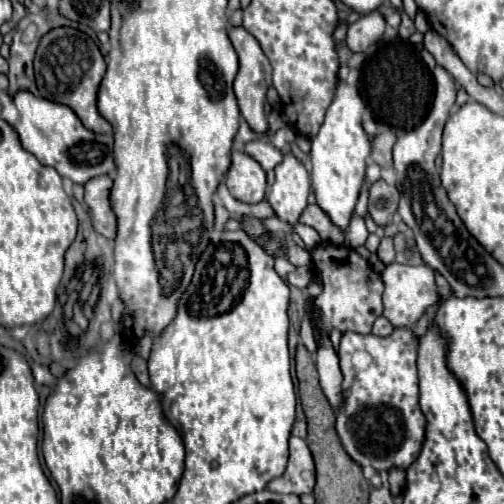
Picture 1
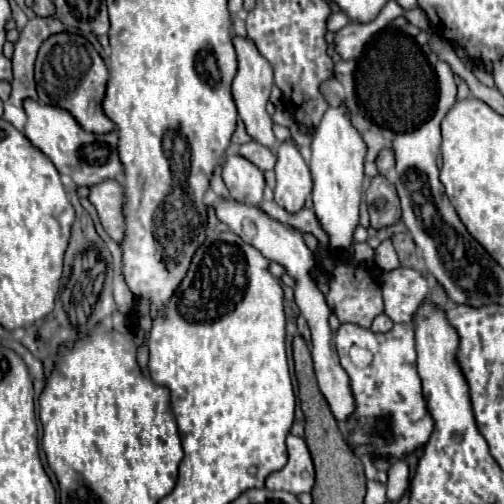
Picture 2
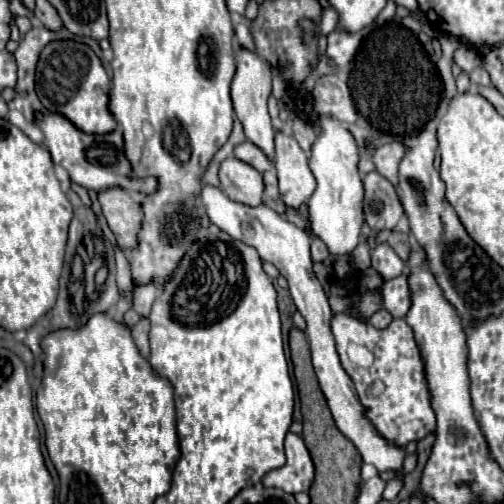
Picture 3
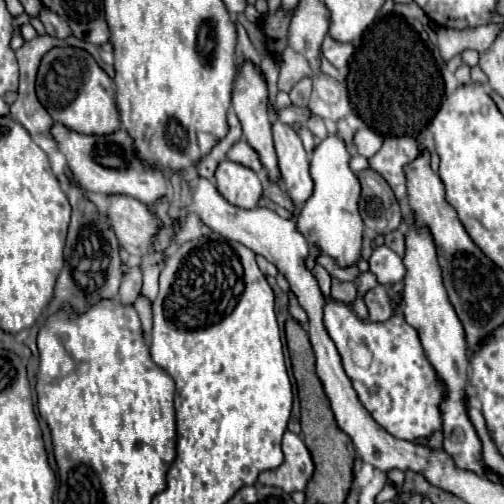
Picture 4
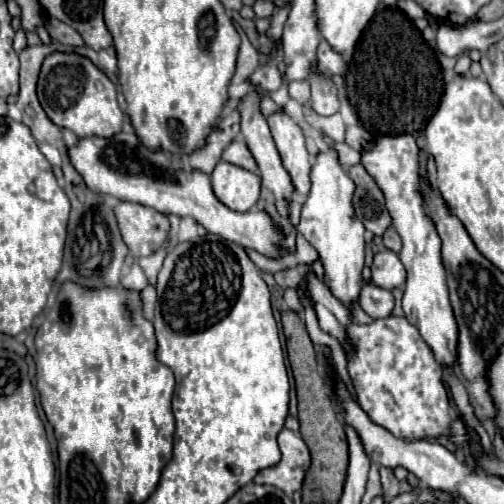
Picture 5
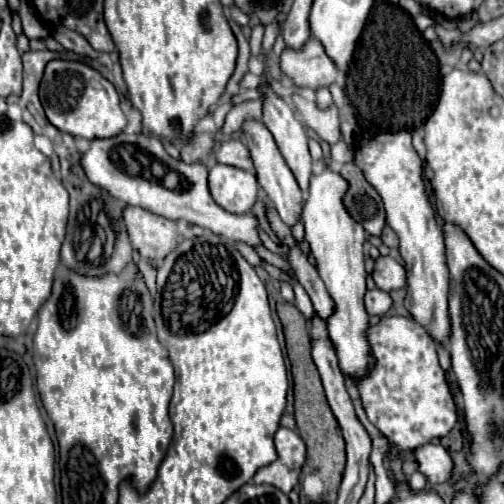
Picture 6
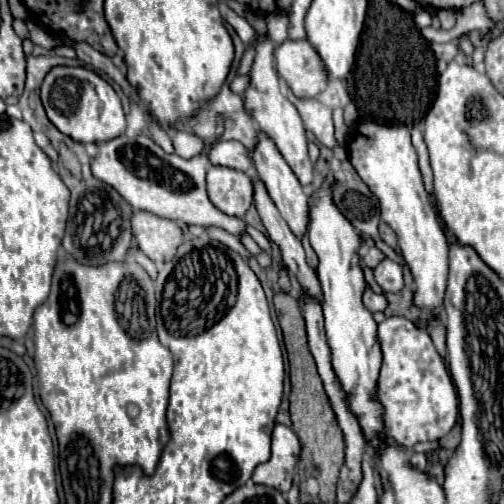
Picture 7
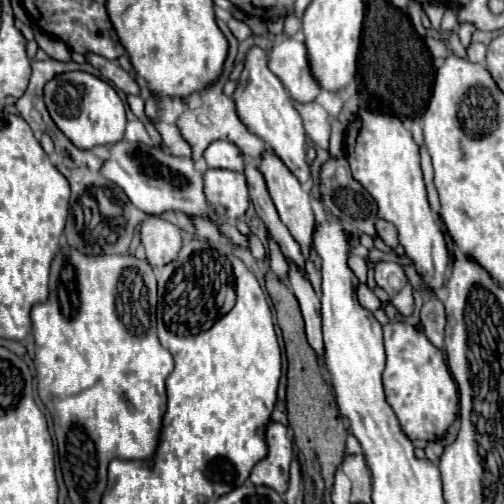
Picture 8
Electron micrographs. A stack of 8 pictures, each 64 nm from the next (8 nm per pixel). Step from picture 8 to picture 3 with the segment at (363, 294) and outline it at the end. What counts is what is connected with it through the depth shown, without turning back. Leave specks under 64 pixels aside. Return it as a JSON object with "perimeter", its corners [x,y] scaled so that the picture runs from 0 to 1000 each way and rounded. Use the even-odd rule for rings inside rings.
{"perimeter":[[[750,615],[738,631],[734,631],[734,643],[742,647],[742,651],[754,651],[754,655],[762,655],[762,651],[770,651],[770,643],[778,639],[778,627],[774,627],[774,619],[770,615]]]}

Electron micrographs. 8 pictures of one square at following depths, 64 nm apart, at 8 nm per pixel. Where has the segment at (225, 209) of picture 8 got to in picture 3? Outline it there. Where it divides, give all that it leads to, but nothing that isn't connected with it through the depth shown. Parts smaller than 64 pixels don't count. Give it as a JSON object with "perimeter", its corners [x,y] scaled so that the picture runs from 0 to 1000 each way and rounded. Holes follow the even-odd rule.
{"perimeter":[[[464,310],[448,313],[437,325],[437,365],[452,393],[464,401],[480,401],[492,409],[512,409],[520,401],[520,345],[508,341],[508,333],[500,333],[496,325],[468,317]]]}

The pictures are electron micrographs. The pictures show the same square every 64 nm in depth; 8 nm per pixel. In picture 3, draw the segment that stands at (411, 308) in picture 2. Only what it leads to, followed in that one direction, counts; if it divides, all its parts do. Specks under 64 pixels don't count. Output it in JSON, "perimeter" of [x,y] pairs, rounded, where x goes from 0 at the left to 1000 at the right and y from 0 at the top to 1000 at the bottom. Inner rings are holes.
{"perimeter":[[[794,544],[778,556],[762,556],[758,563],[758,595],[762,611],[782,627],[782,631],[806,631],[810,611],[813,611],[813,563],[810,563],[810,544]]]}

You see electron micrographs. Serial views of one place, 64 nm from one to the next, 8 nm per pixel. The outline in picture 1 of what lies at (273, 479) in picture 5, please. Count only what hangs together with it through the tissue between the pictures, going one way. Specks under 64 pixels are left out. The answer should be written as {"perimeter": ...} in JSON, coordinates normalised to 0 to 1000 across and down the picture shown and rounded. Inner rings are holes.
{"perimeter":[[[579,865],[571,929],[556,948],[544,948],[532,960],[532,972],[548,980],[587,980],[587,984],[615,980],[623,972],[623,944],[627,944],[623,913],[607,873]]]}

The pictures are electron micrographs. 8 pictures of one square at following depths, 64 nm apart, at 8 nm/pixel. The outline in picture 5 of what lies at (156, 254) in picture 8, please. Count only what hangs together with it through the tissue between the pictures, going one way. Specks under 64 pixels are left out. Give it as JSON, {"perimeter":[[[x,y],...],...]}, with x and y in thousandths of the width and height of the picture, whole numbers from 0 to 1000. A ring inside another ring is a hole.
{"perimeter":[[[238,397],[226,409],[226,429],[246,484],[270,512],[298,508],[313,496],[337,456],[337,440],[325,425],[270,401]]]}

